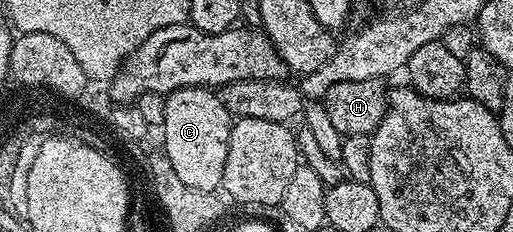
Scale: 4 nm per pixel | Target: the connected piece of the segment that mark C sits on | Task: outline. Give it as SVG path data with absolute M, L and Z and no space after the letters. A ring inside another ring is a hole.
M206 86L183 87L166 95L164 114L165 120L161 127L163 133L161 150L167 155L169 164L173 164L173 172L177 172L177 177L183 183L189 184L189 188L197 188L206 194L218 191L223 185L225 156L229 156L229 136L233 125L233 115L228 110L227 103L214 89Z

